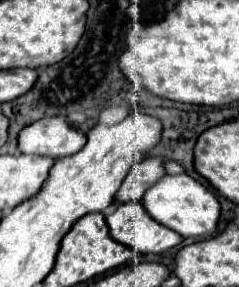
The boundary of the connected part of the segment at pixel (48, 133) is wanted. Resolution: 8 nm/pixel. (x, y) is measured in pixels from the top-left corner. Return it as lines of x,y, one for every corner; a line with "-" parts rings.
64,116
42,118
22,128
18,134
18,150
22,154
38,154
48,158
62,158
76,154
86,142
80,128
74,128

